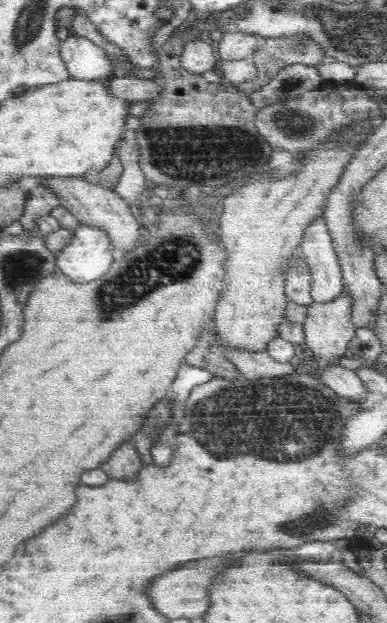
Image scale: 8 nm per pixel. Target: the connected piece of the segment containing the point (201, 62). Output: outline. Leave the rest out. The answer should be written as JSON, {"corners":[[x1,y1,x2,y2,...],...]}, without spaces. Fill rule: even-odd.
{"corners":[[191,39,183,45,181,53,181,66,190,73,203,74,207,71,214,71,216,62,215,45,207,39]]}

